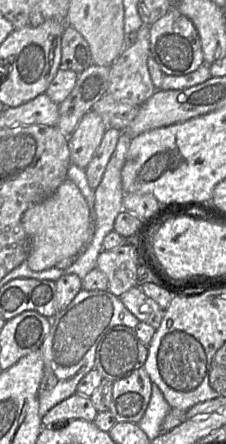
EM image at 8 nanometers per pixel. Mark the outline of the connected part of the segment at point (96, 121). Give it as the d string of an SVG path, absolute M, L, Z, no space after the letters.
M93 110L86 113L68 137L71 164L85 170L98 149L106 130L107 126L99 114Z

